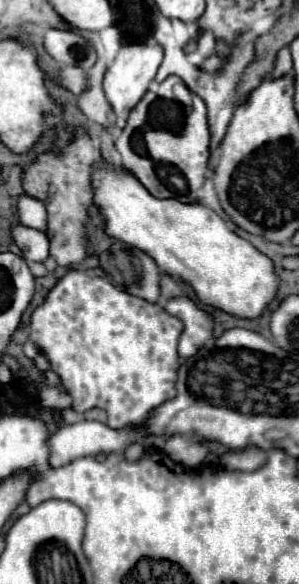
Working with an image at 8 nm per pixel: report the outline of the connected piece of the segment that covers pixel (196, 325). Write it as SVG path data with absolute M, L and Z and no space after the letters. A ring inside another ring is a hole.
M172 298L166 302L166 312L180 318L184 324L184 332L178 342L178 354L182 358L194 356L206 340L212 338L214 320L212 316L202 310L198 304L194 304L190 298Z

